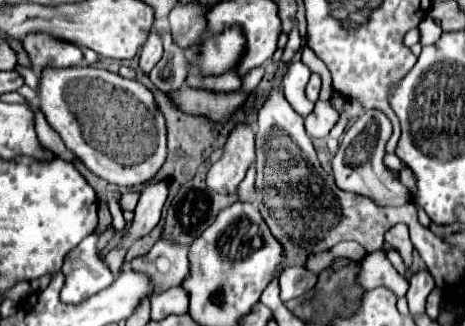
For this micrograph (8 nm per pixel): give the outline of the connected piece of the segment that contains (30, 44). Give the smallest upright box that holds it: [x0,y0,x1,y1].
[24,33,84,69]

